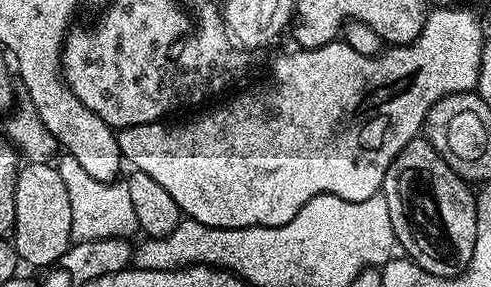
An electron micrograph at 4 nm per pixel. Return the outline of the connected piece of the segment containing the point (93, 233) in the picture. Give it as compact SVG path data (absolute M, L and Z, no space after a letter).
M62 155L57 158L57 169L64 184L68 189L68 198L71 203L72 225L71 242L87 241L88 239L112 239L113 237L133 238L133 233L139 232L138 220L136 219L136 207L132 207L132 195L128 192L125 180L115 179L113 181L101 181L88 175L80 163L69 155Z

